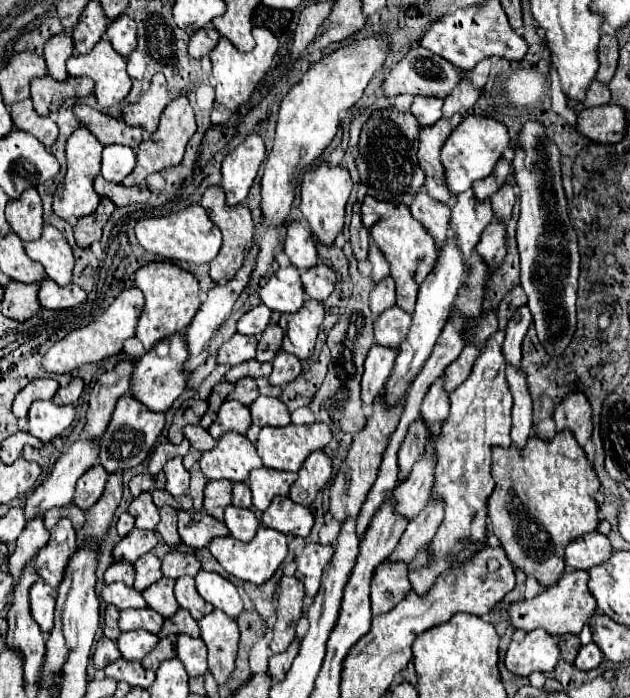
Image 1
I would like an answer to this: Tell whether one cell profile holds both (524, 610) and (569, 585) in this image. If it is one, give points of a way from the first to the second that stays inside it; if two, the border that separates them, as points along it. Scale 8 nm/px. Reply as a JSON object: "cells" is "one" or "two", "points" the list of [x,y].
{"cells":"one","points":[[548,600]]}

